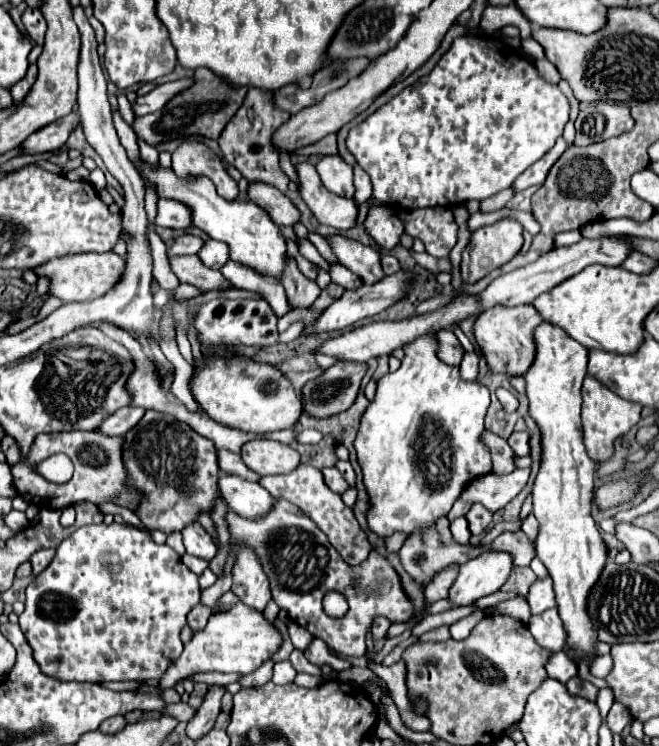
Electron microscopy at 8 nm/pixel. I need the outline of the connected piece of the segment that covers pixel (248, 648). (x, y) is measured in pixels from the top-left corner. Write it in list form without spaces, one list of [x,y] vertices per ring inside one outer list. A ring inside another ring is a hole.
[[[242,602],[234,604],[230,610],[212,614],[206,628],[194,632],[192,640],[184,644],[182,656],[170,666],[170,670],[162,676],[162,688],[176,686],[184,678],[196,672],[234,672],[234,674],[252,674],[260,664],[272,658],[282,646],[282,634],[270,620],[264,618],[262,612],[250,610]]]

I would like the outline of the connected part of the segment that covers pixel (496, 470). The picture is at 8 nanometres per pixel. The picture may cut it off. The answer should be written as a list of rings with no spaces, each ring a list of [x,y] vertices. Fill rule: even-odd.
[[[484,430],[480,440],[488,446],[490,456],[492,456],[492,470],[490,470],[490,474],[496,474],[496,476],[510,474],[514,470],[514,462],[512,462],[514,460],[514,452],[508,446],[508,442],[504,438],[496,436],[490,430]]]

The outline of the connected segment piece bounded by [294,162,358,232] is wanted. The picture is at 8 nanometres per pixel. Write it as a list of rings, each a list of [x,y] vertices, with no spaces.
[[[298,162],[294,164],[294,168],[300,178],[300,196],[308,204],[308,208],[314,212],[318,222],[332,226],[340,232],[352,228],[358,216],[358,208],[354,200],[342,198],[326,190],[326,186],[322,186],[322,180],[318,178],[318,172],[312,164]]]

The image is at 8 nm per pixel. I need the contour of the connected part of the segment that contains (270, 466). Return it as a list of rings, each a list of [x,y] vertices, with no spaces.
[[[258,438],[242,446],[242,460],[250,470],[260,476],[288,474],[298,468],[300,454],[288,444]]]

